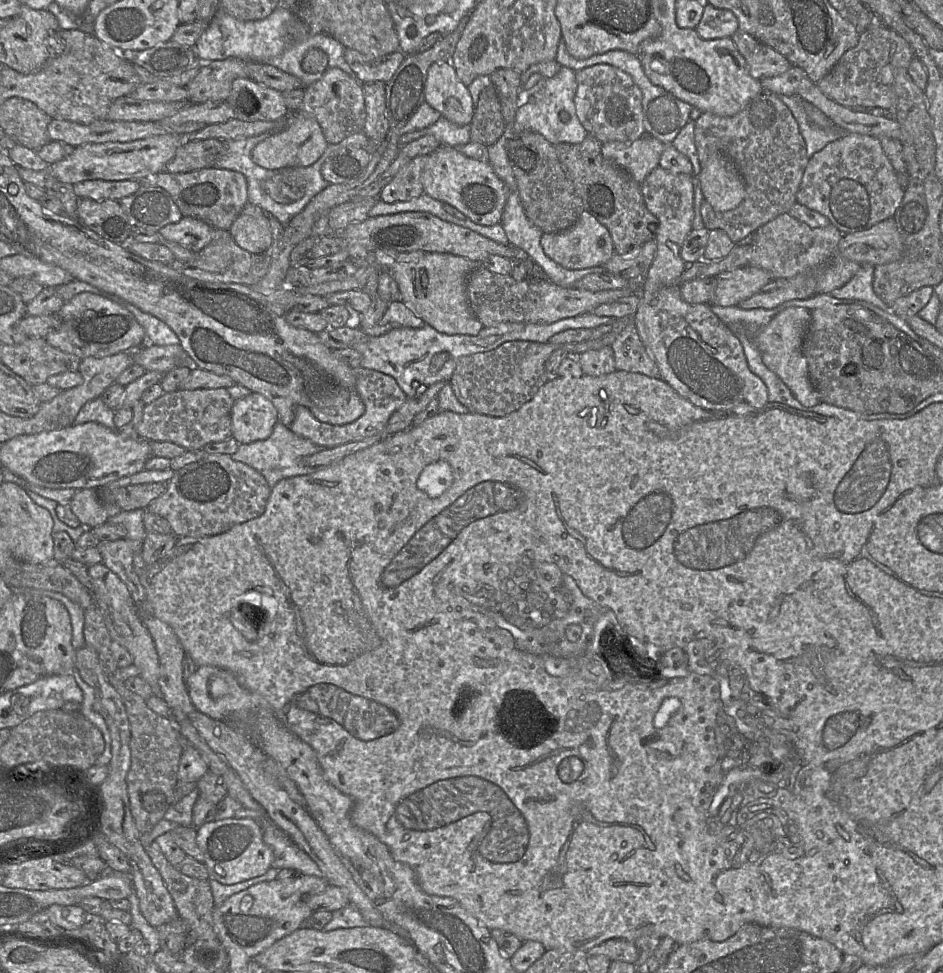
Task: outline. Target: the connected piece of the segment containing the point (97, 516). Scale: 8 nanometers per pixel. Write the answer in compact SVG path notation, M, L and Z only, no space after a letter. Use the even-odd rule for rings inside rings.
M96 489L78 490L69 505L85 528L92 529L108 521L105 505L98 497Z

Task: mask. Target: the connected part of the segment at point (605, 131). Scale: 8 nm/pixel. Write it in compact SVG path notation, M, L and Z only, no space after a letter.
M596 64L576 71L575 75L576 112L589 135L602 143L633 142L642 137L646 132L643 121L643 94L628 73L609 64Z

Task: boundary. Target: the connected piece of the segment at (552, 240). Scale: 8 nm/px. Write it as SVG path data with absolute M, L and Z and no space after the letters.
M587 211L580 215L572 227L555 233L543 233L541 246L548 257L564 268L573 270L602 267L615 253L609 230Z

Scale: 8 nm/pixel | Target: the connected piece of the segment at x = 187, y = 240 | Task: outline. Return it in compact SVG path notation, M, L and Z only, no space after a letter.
M183 216L179 222L167 224L158 233L166 240L198 253L212 241L214 229L203 220Z

